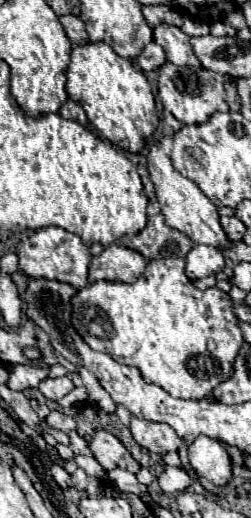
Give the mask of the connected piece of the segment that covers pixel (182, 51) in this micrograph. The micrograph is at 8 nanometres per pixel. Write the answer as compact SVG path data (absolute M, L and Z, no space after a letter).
M161 23L153 29L155 43L159 43L165 49L167 61L175 65L187 65L187 67L199 67L201 63L193 55L193 49L189 45L189 37L175 25Z

